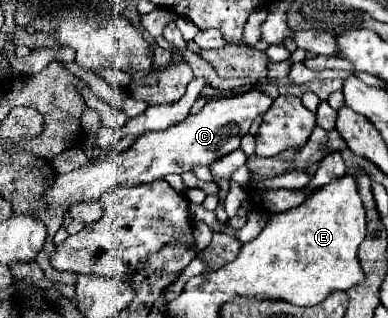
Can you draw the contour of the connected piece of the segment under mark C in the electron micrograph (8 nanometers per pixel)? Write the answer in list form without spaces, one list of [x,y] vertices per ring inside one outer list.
[[[249,90],[231,98],[213,98],[205,104],[199,114],[189,114],[185,122],[175,124],[163,132],[141,134],[141,138],[121,154],[105,156],[93,160],[83,168],[77,168],[67,174],[59,174],[45,194],[47,206],[71,206],[87,200],[99,200],[105,190],[119,186],[137,186],[143,182],[153,182],[165,174],[183,174],[189,172],[193,164],[205,164],[219,160],[221,156],[239,148],[241,138],[249,132],[253,120],[265,114],[273,104],[273,98],[261,90]]]

